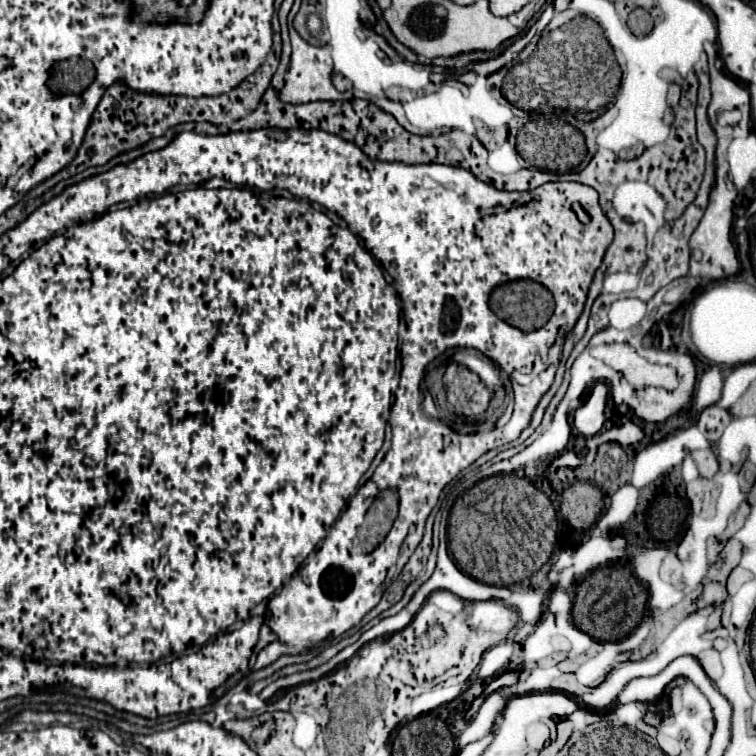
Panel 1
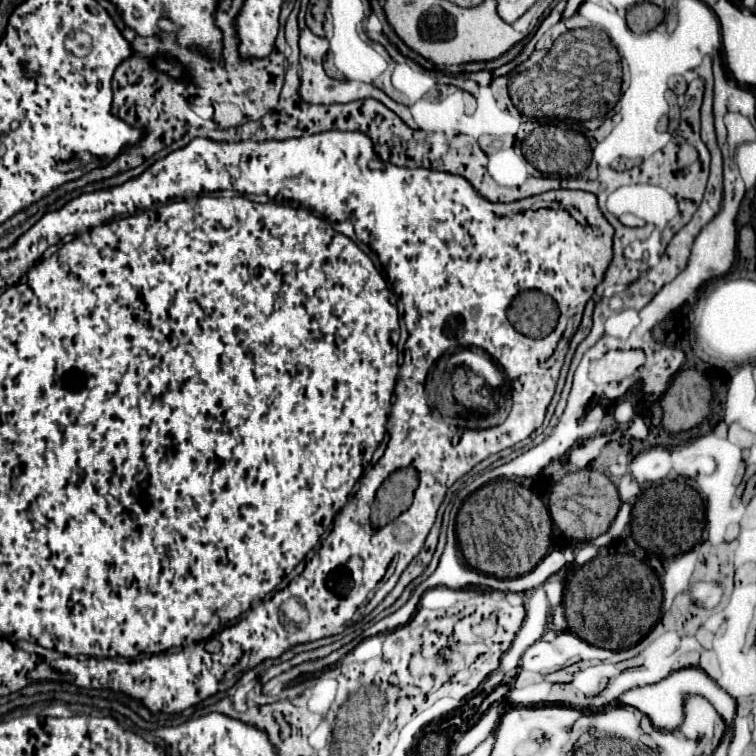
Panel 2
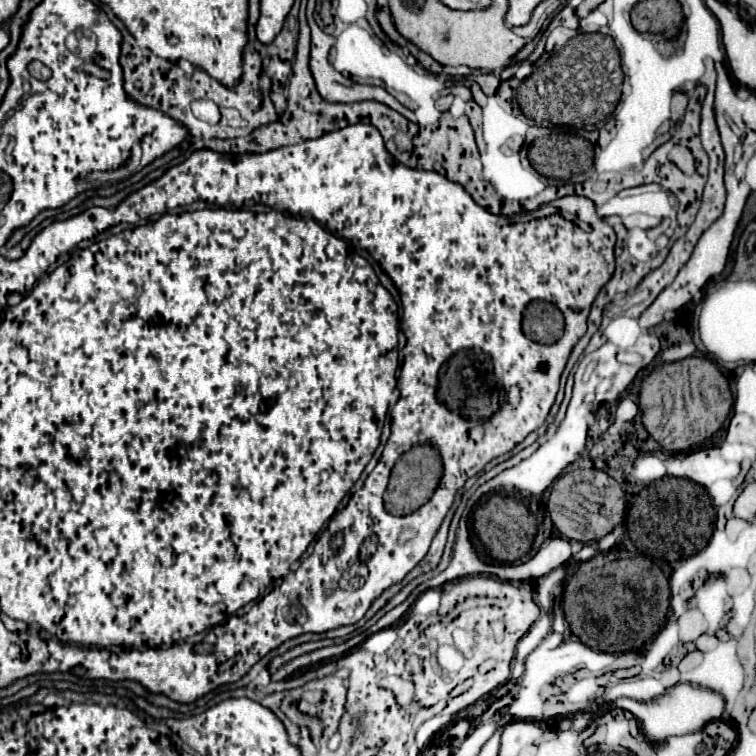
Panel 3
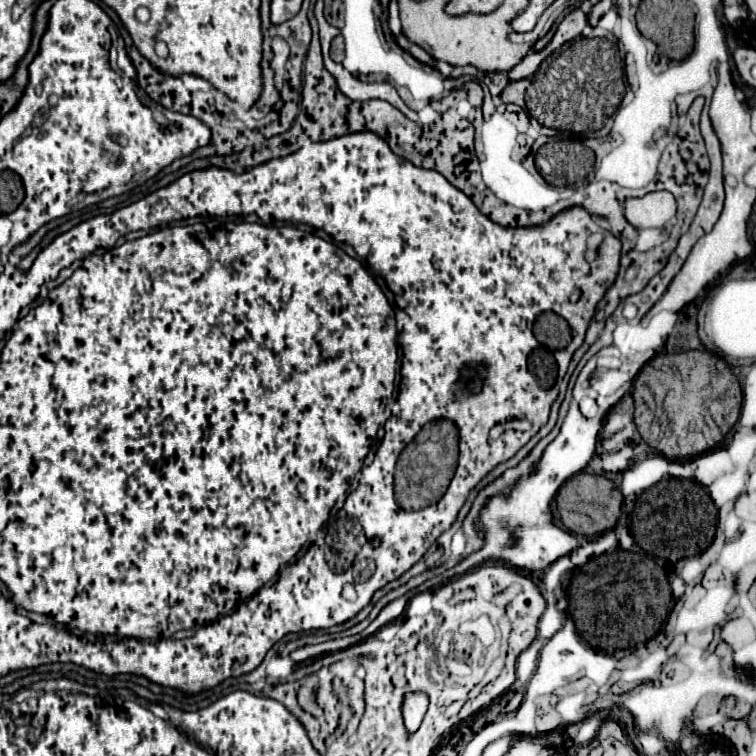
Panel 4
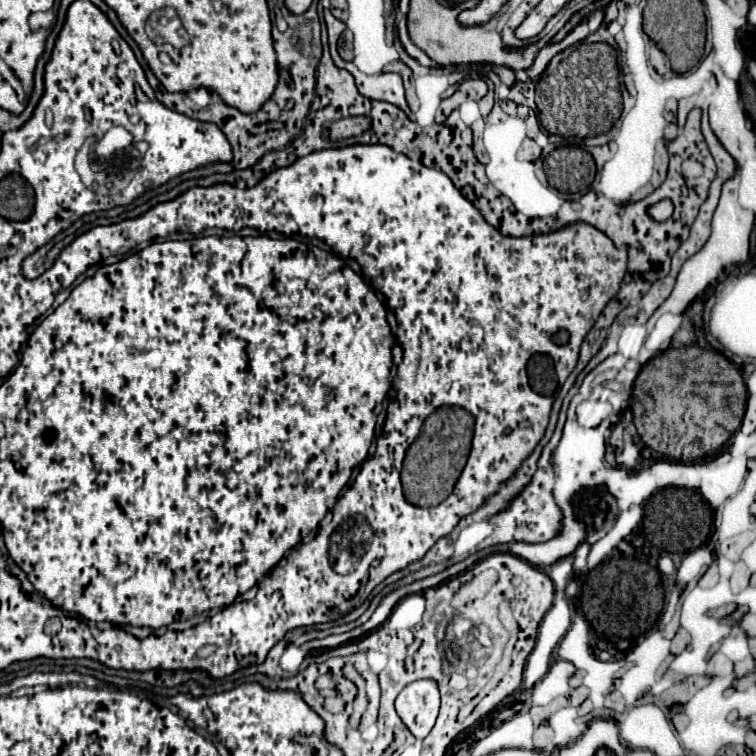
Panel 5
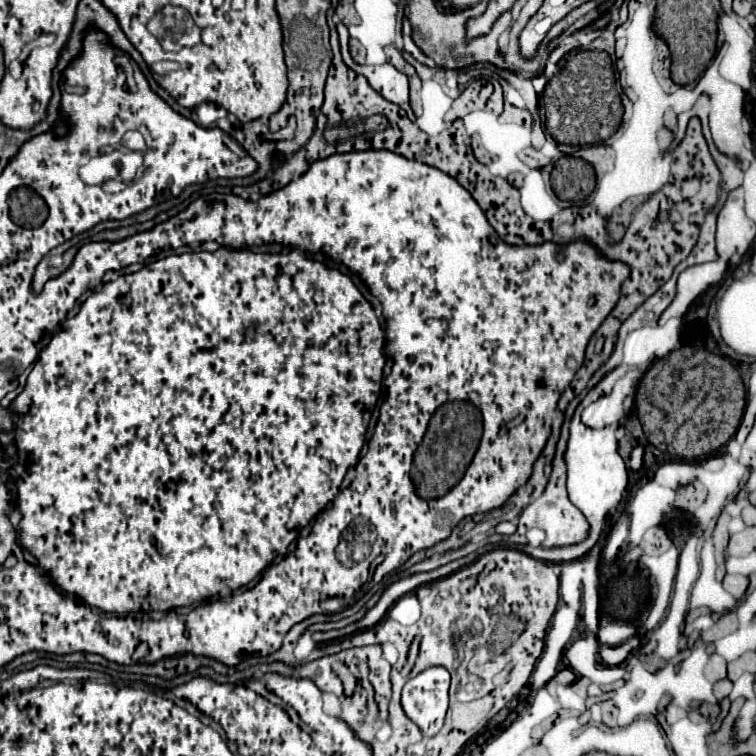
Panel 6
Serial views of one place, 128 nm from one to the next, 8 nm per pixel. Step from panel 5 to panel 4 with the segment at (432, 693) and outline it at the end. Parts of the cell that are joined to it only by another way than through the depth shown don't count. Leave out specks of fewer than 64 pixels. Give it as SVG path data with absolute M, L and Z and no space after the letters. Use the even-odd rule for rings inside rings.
M408 694L404 698L404 706L402 706L402 714L404 714L404 724L408 732L418 730L422 716L428 708L428 698L426 694Z

